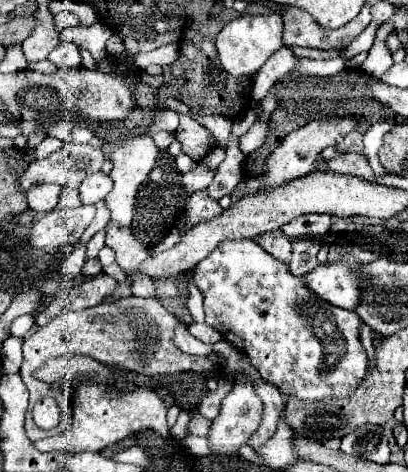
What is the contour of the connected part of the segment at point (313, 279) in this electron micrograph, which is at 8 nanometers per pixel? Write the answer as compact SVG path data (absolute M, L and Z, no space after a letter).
M339 262L317 266L313 272L303 276L303 282L311 292L333 306L355 310L355 306L359 304L363 278L353 266L345 266Z

